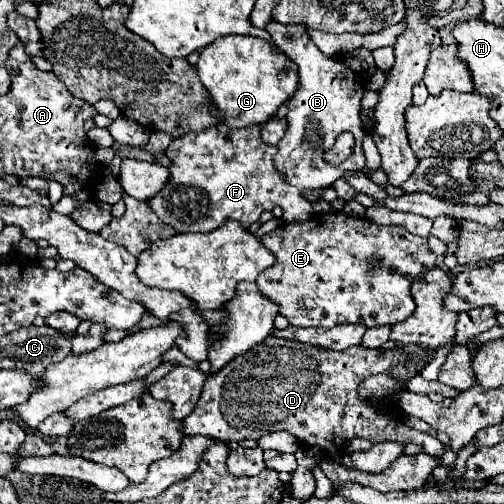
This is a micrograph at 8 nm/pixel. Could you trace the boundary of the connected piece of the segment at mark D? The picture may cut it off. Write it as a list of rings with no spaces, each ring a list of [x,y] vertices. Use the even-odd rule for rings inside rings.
[[[269,335],[251,351],[233,357],[223,369],[211,373],[203,385],[203,393],[195,411],[183,419],[185,435],[209,435],[217,441],[261,439],[267,433],[287,431],[305,447],[317,447],[329,457],[339,455],[353,437],[369,439],[371,443],[397,441],[415,443],[429,455],[443,455],[445,445],[429,433],[415,431],[403,423],[403,413],[379,405],[371,405],[359,395],[359,385],[375,375],[389,373],[395,365],[405,363],[409,355],[425,363],[433,351],[429,347],[407,345],[401,349],[369,349],[363,345],[347,351],[331,351],[311,347],[295,339]]]

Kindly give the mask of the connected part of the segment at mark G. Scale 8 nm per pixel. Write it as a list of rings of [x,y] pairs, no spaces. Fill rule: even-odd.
[[[225,35],[201,51],[197,73],[213,99],[213,111],[229,127],[267,123],[299,89],[299,67],[261,37]]]

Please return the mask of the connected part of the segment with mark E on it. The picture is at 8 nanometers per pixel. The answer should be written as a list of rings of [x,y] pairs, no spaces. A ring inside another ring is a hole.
[[[341,211],[317,213],[301,223],[285,223],[261,237],[263,245],[273,251],[275,265],[257,277],[259,291],[279,303],[279,313],[295,327],[331,329],[343,323],[365,323],[367,327],[393,325],[411,317],[415,301],[411,297],[413,279],[435,267],[437,255],[429,249],[427,239],[415,237],[403,227],[383,227],[365,217],[351,217]]]

